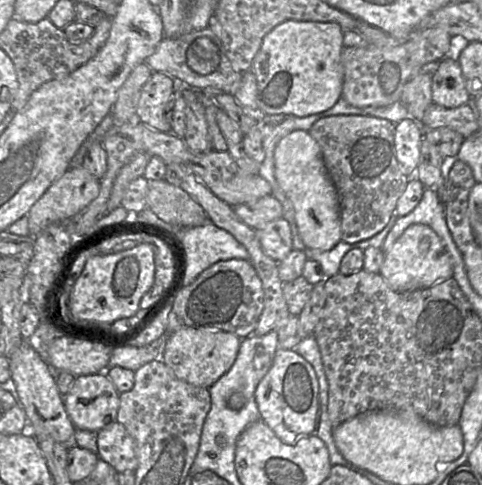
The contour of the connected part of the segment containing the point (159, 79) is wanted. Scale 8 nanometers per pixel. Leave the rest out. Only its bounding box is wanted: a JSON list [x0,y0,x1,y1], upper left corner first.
[136,72,178,133]

